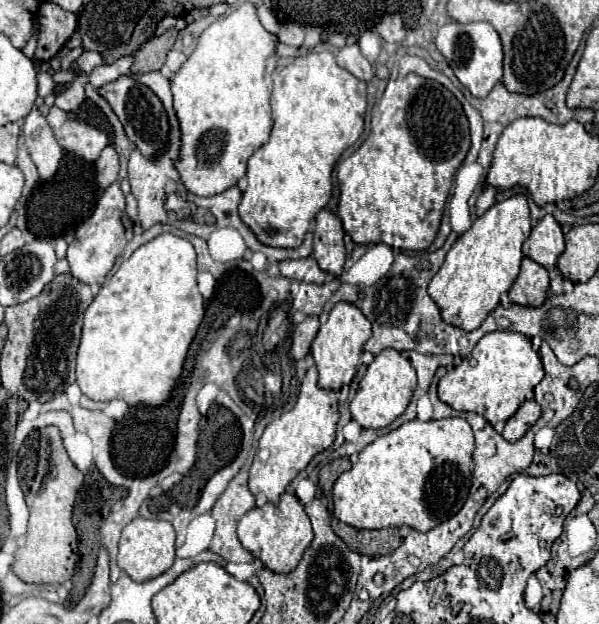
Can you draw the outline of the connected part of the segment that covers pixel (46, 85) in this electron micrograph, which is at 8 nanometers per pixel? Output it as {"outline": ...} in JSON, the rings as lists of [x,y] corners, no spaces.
{"outline":[[[40,73],[38,75],[38,95],[40,97],[48,97],[52,91],[54,91],[54,81],[52,81],[52,77],[48,75],[48,73]]]}

